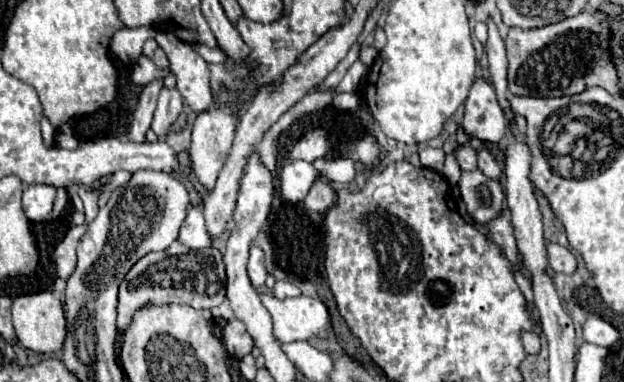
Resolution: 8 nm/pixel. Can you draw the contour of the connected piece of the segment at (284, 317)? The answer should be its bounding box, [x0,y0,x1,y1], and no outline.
[258,292,330,344]

